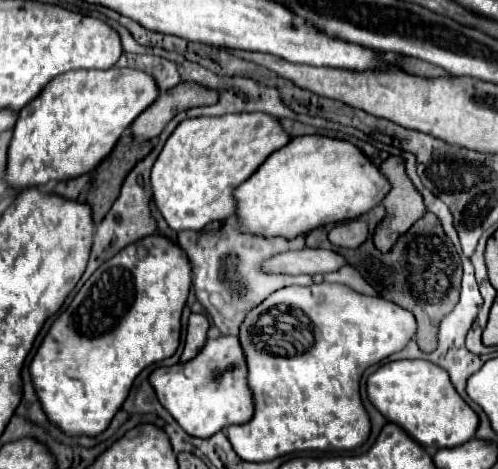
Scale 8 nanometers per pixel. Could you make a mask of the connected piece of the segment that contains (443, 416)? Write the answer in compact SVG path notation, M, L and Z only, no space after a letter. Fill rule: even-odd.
M428 360L388 362L368 376L366 390L382 416L402 426L422 446L454 448L476 434L478 414L454 390L448 372Z

